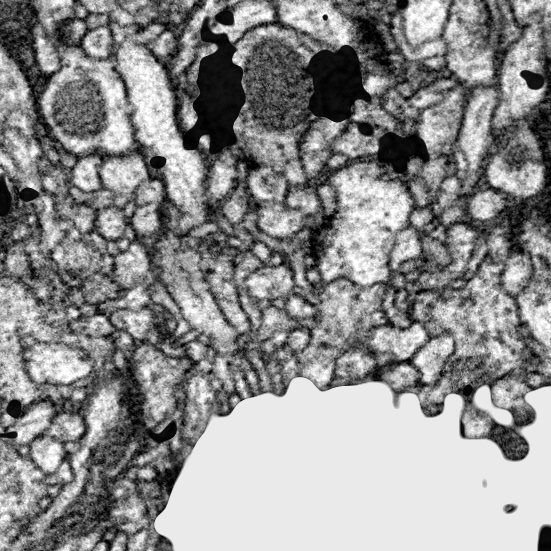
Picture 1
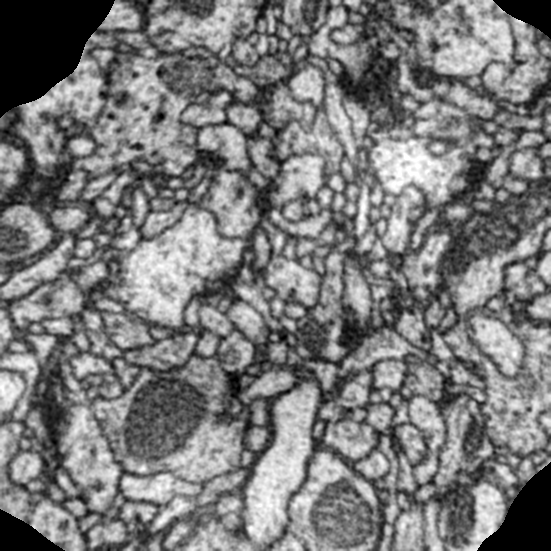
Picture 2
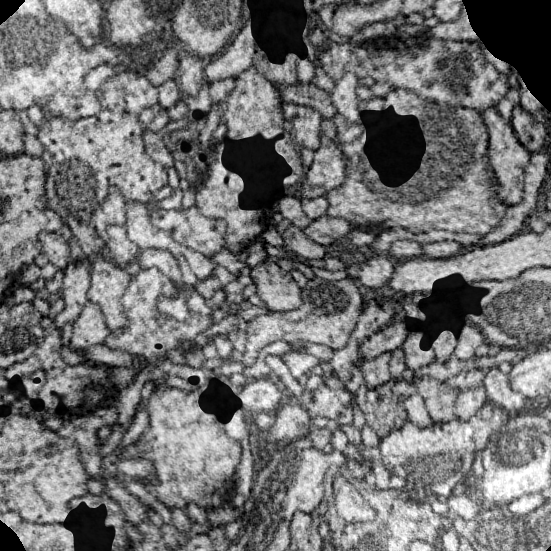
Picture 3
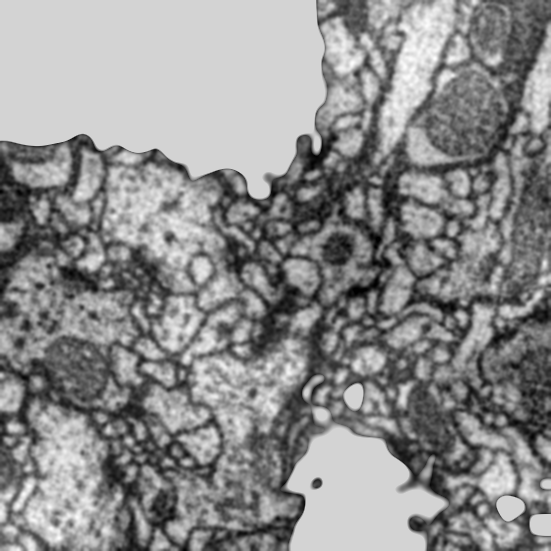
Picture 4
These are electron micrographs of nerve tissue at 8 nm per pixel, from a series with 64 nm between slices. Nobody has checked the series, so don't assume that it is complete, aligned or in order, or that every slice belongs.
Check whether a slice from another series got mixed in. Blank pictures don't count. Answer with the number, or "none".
none

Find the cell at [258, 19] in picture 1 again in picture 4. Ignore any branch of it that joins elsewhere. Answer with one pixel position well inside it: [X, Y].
[332, 39]

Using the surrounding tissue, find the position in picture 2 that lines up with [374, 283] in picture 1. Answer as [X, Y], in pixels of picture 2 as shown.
[203, 209]

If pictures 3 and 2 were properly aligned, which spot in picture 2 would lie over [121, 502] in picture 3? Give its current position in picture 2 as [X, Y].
[486, 103]

